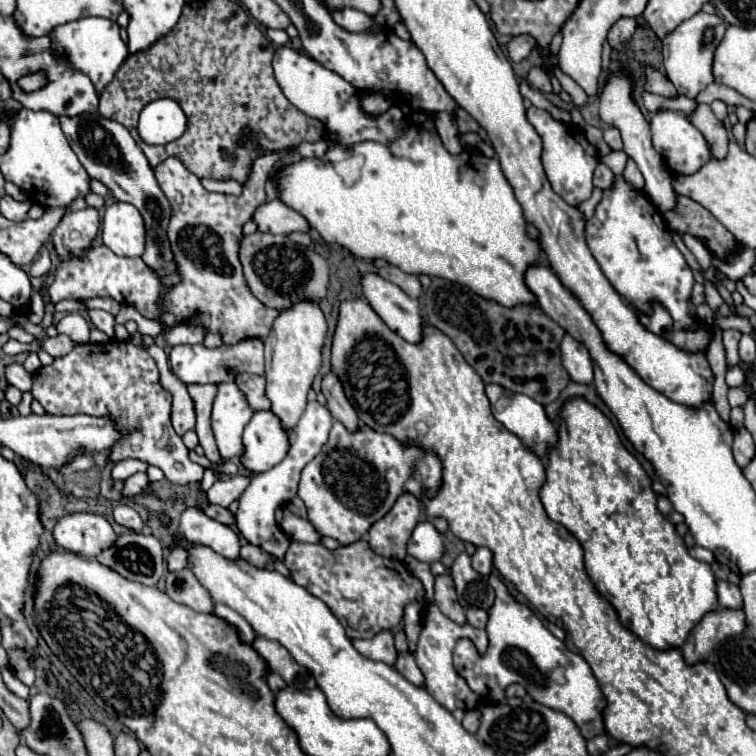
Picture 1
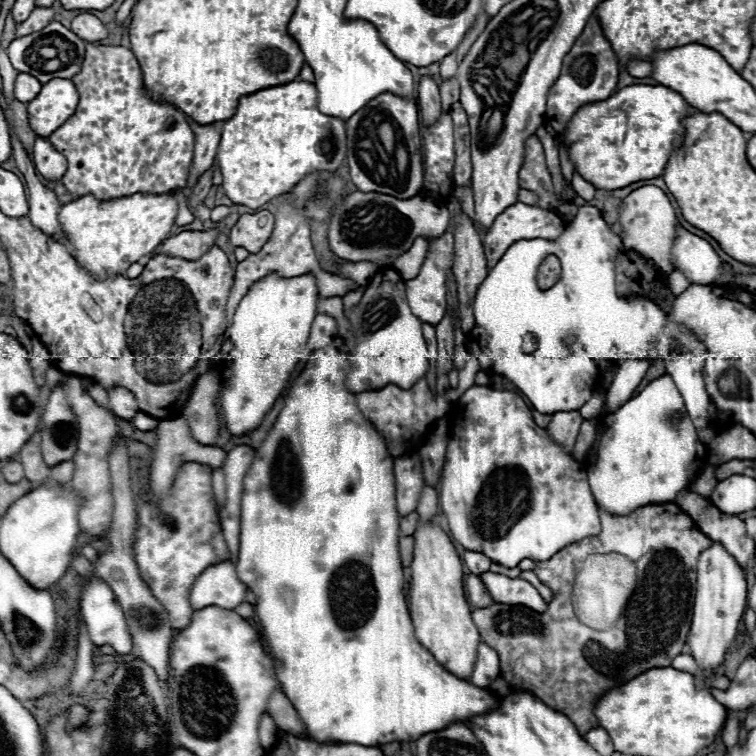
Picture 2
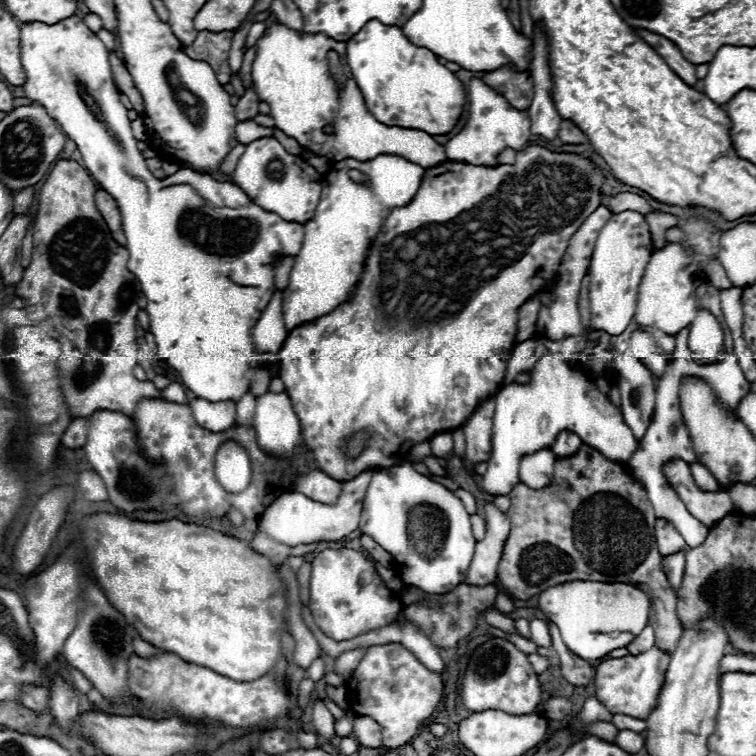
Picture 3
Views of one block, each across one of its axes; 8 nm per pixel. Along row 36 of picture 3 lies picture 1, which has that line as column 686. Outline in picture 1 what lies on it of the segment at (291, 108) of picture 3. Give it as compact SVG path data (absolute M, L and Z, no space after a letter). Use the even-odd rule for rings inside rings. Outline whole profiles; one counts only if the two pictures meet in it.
M616 176L614 186L604 190L602 202L598 204L592 220L588 220L586 240L604 276L630 306L650 316L652 302L660 302L670 312L674 330L696 328L690 314L694 274L682 252L674 246L672 234L666 230L656 206L636 192L628 182L624 182L622 176Z

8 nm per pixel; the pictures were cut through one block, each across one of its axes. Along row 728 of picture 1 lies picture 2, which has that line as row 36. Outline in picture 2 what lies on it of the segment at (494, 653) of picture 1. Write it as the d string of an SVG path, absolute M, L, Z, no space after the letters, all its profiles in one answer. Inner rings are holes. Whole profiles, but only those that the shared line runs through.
M592 16L580 34L578 42L572 46L572 50L566 54L562 62L562 72L560 78L554 82L554 86L548 92L548 102L546 102L546 124L552 126L556 132L564 132L572 116L586 104L600 102L612 96L616 90L618 82L618 60L616 54L602 34L600 22L596 16Z

